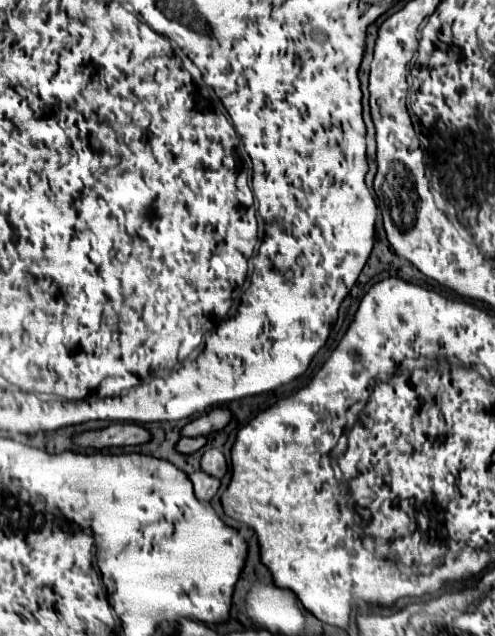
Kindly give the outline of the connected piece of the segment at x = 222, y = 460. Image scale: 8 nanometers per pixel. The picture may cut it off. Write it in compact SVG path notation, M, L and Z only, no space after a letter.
M208 449L202 455L202 469L218 479L222 479L228 473L228 459L220 449Z

